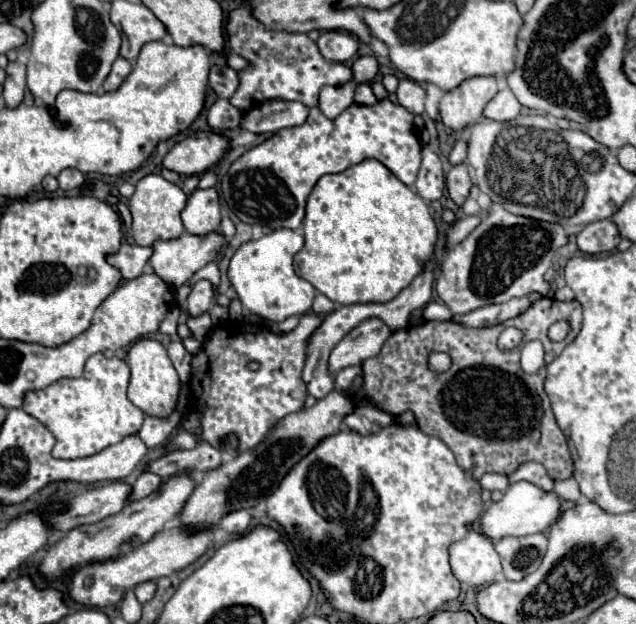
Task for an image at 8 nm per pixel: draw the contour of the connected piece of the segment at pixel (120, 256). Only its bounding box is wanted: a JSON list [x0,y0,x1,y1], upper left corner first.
[106,241,152,281]

